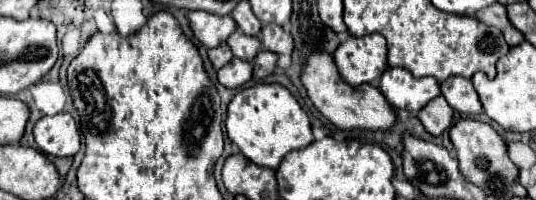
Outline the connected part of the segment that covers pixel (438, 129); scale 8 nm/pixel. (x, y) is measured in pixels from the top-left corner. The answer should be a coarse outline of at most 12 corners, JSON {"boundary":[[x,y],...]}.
{"boundary":[[443,96],[417,112],[425,130],[441,136],[453,120]]}

